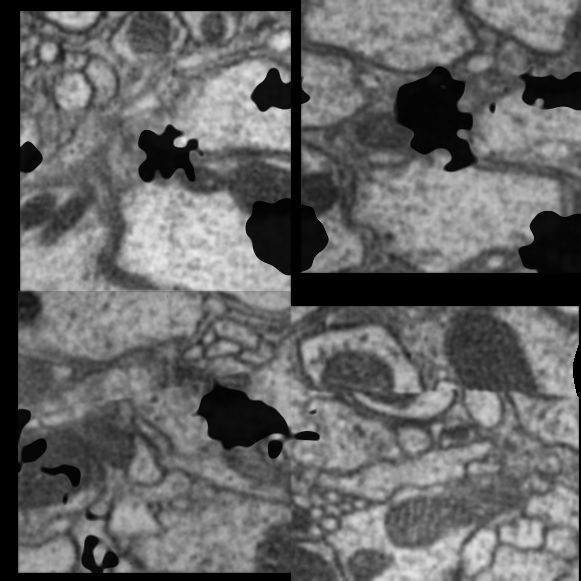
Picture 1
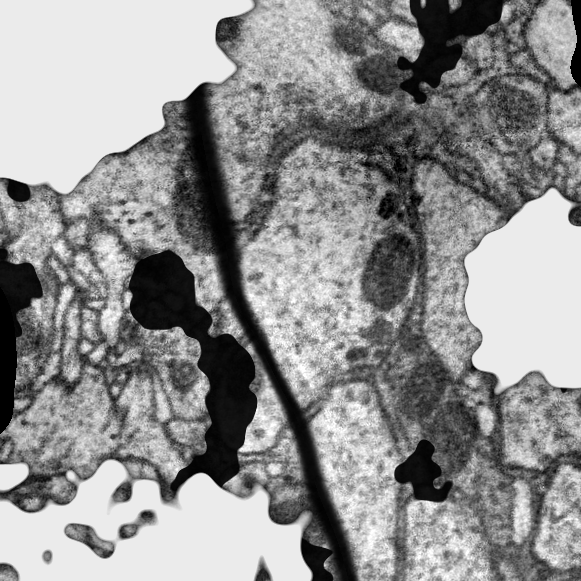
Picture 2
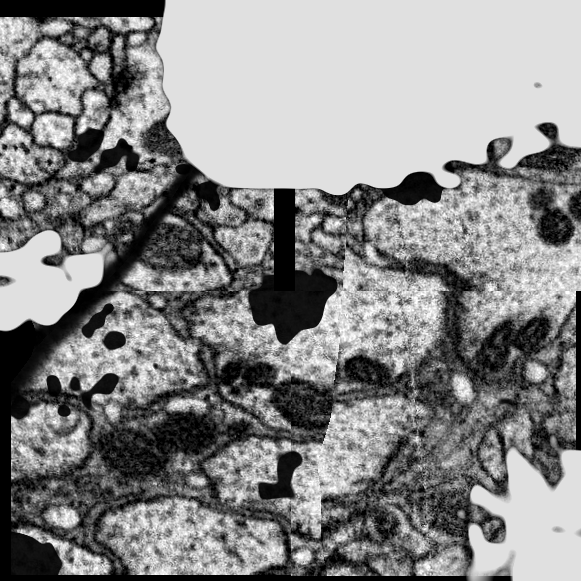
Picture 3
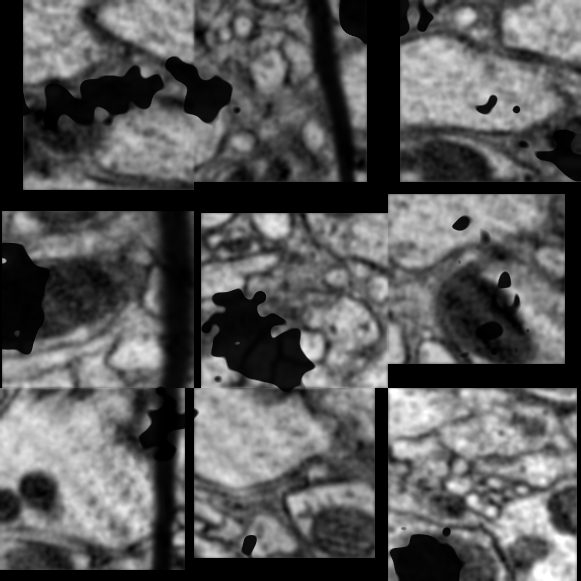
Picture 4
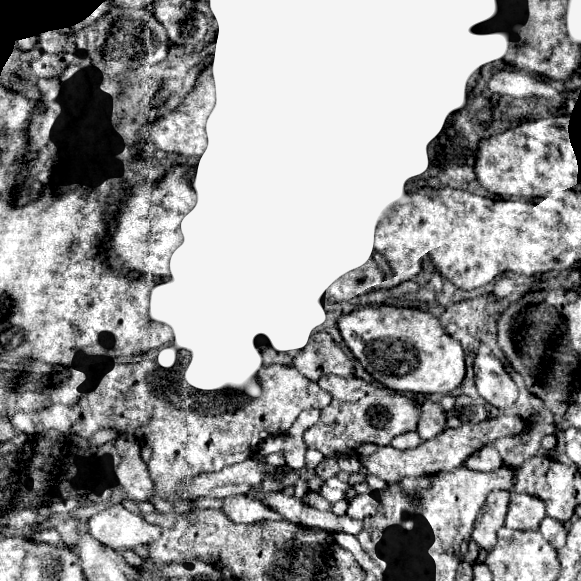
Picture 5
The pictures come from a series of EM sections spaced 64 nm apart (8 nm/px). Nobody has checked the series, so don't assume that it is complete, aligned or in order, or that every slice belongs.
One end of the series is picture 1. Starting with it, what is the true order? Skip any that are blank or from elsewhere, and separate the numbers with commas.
1, 4, 3, 5, 2

